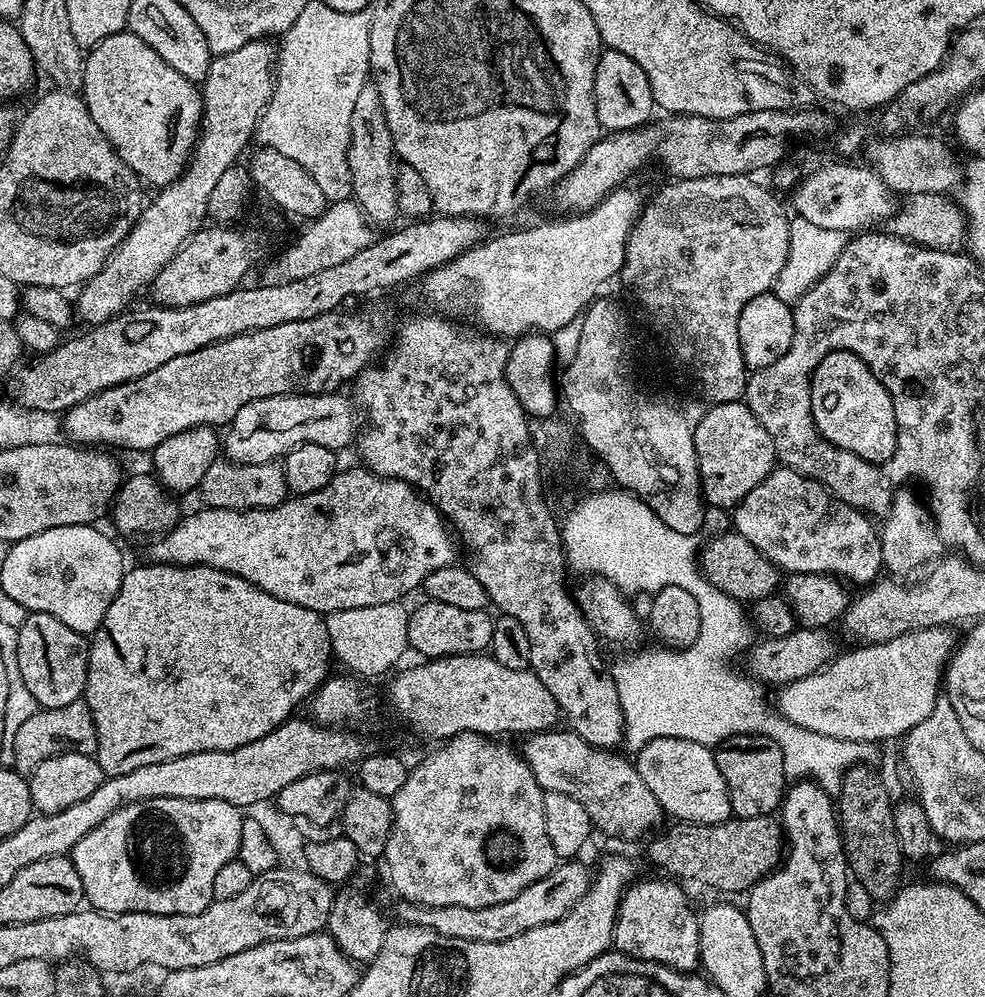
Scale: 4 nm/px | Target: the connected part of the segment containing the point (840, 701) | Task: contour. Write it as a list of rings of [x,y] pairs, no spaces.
[[[947,627],[918,628],[904,632],[898,638],[881,644],[856,646],[853,652],[841,651],[823,668],[806,678],[783,685],[779,689],[775,707],[784,719],[814,734],[826,734],[839,740],[853,740],[859,744],[876,744],[880,740],[903,737],[918,722],[923,722],[934,710],[936,697],[942,692],[942,677],[946,665],[957,647],[957,637],[952,637]]]

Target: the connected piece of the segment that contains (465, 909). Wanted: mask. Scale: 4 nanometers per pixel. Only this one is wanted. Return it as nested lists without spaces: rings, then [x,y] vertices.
[[[576,858],[557,863],[555,870],[546,878],[526,886],[522,894],[510,898],[506,902],[498,902],[494,906],[471,908],[470,906],[434,906],[425,908],[423,904],[401,903],[399,919],[406,924],[417,924],[423,928],[434,930],[438,934],[446,934],[448,938],[466,938],[480,942],[502,942],[530,930],[534,926],[549,924],[561,920],[569,910],[584,896],[590,883],[590,868]]]

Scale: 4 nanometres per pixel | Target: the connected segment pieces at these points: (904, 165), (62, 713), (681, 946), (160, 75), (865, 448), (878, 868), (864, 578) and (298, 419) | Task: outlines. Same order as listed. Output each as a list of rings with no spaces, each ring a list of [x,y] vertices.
[[[920,134],[885,135],[863,149],[862,156],[867,167],[886,182],[893,194],[926,194],[942,192],[952,194],[958,188],[958,168],[952,152],[936,136],[916,136]]]
[[[84,699],[70,702],[70,706],[57,708],[40,708],[10,738],[14,762],[11,767],[21,774],[31,774],[46,758],[54,758],[63,752],[95,756],[98,750],[98,734],[94,726],[94,718],[90,714],[90,706]]]
[[[642,878],[629,885],[620,900],[613,945],[617,951],[636,960],[654,961],[679,972],[692,972],[700,964],[699,917],[695,910],[693,912],[682,886],[677,881],[664,880]]]
[[[125,30],[110,34],[110,38],[102,38],[102,42],[87,49],[82,95],[90,118],[98,122],[98,130],[106,134],[122,162],[145,185],[172,184],[188,167],[196,138],[200,134],[200,122],[204,118],[201,89],[193,81],[182,78],[182,74],[178,74],[178,70],[174,70],[174,66],[166,63],[156,51],[150,50],[142,38]]]
[[[834,350],[818,362],[810,381],[810,420],[816,428],[836,448],[844,452],[853,452],[860,460],[868,460],[869,465],[884,466],[896,454],[896,415],[894,402],[890,394],[878,382],[870,366],[858,354],[850,350]]]
[[[871,763],[857,764],[844,775],[844,784],[838,793],[838,819],[851,875],[866,886],[876,902],[887,902],[902,887],[900,871],[906,867],[906,861],[896,833],[893,797],[888,797],[887,786],[872,767]]]
[[[773,468],[770,475],[762,478],[762,482],[731,509],[730,516],[734,531],[785,573],[827,572],[843,578],[849,585],[867,586],[884,568],[877,525],[872,525],[861,509],[841,502],[815,477],[794,468]]]
[[[289,394],[286,396],[267,396],[266,398],[258,398],[246,402],[246,406],[242,406],[242,410],[238,410],[238,414],[234,414],[232,423],[227,425],[226,431],[222,436],[222,452],[227,459],[231,460],[233,464],[271,464],[279,461],[281,458],[287,456],[292,448],[296,448],[299,444],[321,444],[333,450],[341,450],[348,443],[355,441],[358,436],[358,424],[356,428],[356,416],[358,420],[358,412],[354,407],[353,401],[347,395],[340,396],[341,394]]]

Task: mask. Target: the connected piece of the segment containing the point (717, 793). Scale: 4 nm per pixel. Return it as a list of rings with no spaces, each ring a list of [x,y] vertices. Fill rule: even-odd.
[[[669,736],[654,738],[635,753],[634,763],[638,774],[642,774],[642,782],[650,786],[654,798],[658,798],[658,802],[669,817],[676,816],[672,818],[689,824],[721,824],[723,820],[732,816],[730,794],[726,790],[726,778],[722,778],[722,770],[718,770],[716,753],[709,745],[690,742],[686,738],[670,738]]]

